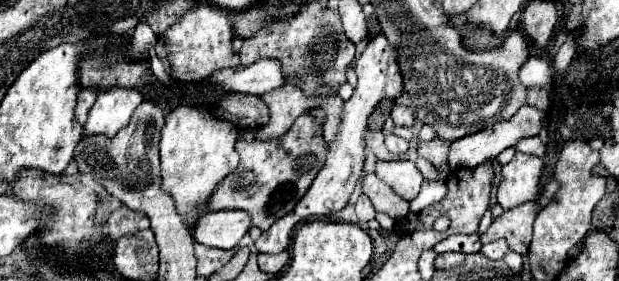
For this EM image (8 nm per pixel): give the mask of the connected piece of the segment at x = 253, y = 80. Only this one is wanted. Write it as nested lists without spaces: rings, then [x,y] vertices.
[[[268,58],[246,68],[238,66],[238,68],[214,70],[214,74],[208,76],[206,80],[214,86],[220,86],[226,92],[242,92],[242,94],[256,94],[256,96],[262,96],[270,90],[284,86],[280,62]]]

